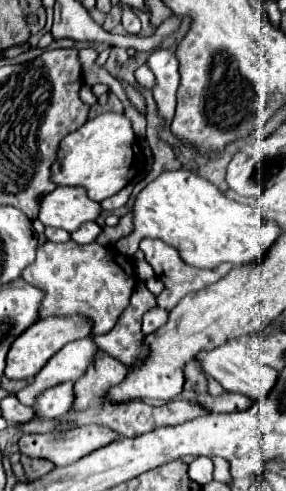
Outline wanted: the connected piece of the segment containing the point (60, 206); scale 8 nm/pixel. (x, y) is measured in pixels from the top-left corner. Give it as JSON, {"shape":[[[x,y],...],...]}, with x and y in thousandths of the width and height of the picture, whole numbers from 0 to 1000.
{"shape":[[[203,379],[175,395],[147,399],[133,448],[154,460],[224,464],[231,473],[273,468],[280,456],[336,448],[357,424],[343,411],[301,399],[301,387],[280,379]]]}

